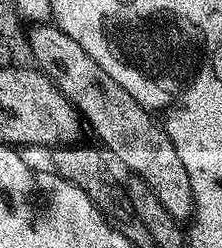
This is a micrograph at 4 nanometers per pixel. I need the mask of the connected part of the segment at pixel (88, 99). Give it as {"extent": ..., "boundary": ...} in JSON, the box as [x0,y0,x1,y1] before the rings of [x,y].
{"extent":[27,24,195,220],"boundary":[[[35,24],[30,30],[31,35],[27,42],[31,45],[32,56],[35,57],[34,65],[44,74],[48,74],[54,80],[55,87],[75,105],[86,125],[100,138],[98,141],[105,147],[106,153],[112,159],[115,157],[121,165],[128,166],[132,175],[143,178],[145,184],[153,188],[161,204],[169,208],[173,217],[180,220],[190,219],[195,201],[189,184],[189,172],[185,172],[185,164],[181,164],[181,156],[177,156],[177,148],[173,148],[173,140],[169,140],[162,121],[152,111],[137,104],[137,100],[133,100],[133,96],[129,96],[129,92],[125,92],[125,88],[121,88],[121,84],[117,84],[117,80],[113,80],[113,76],[109,76],[109,72],[105,72],[105,68],[101,68],[101,64],[97,64],[97,60],[93,60],[93,56],[89,56],[89,52],[85,52],[85,48],[81,48],[81,44],[77,44],[77,40],[73,40],[73,36],[66,34],[60,26]]]}

